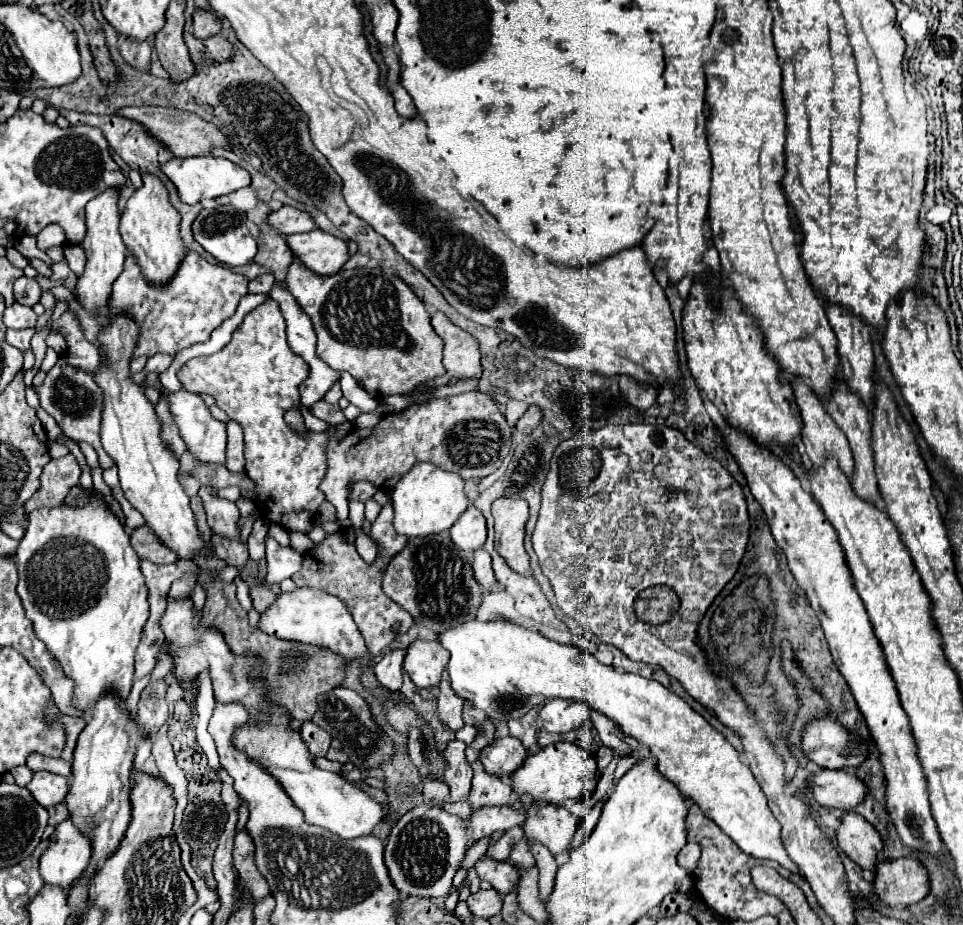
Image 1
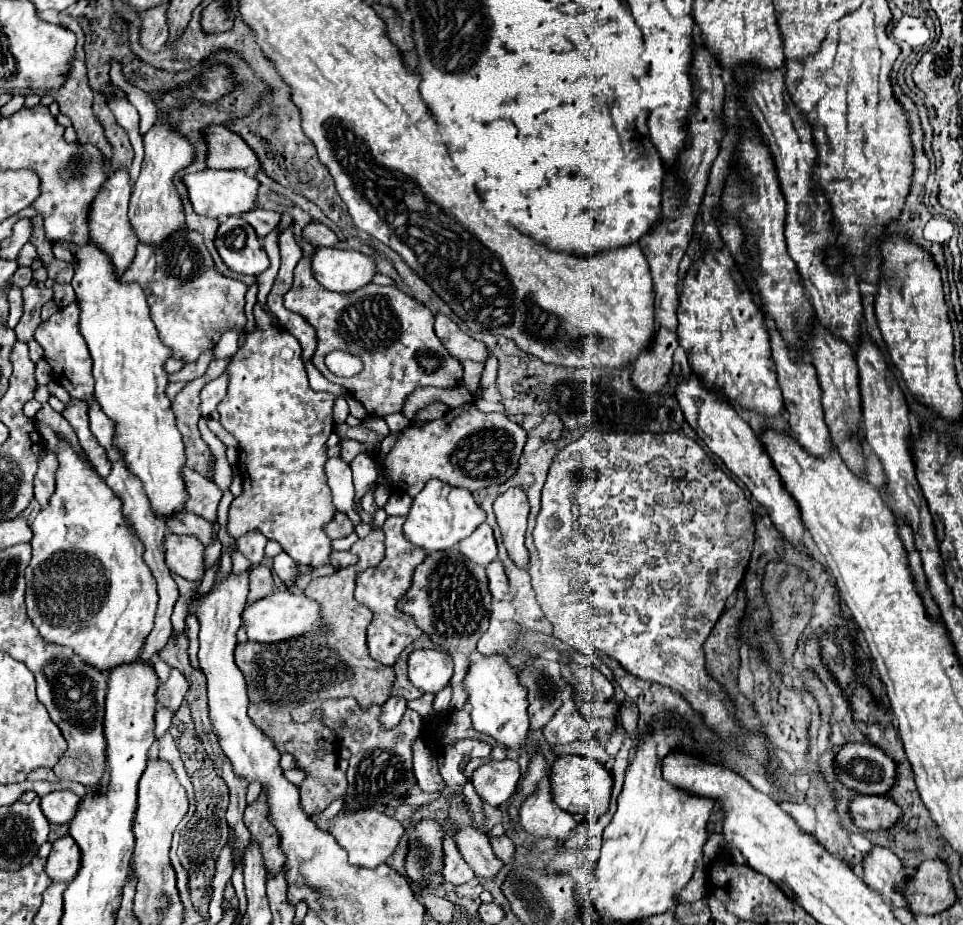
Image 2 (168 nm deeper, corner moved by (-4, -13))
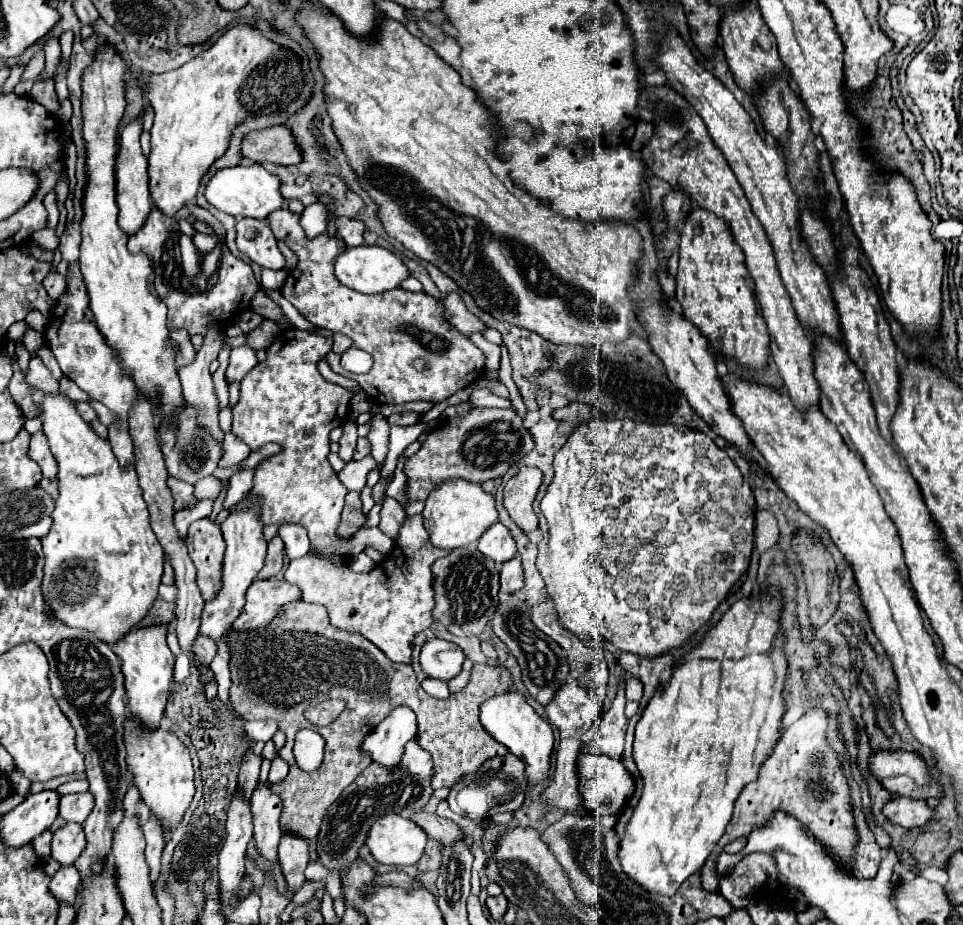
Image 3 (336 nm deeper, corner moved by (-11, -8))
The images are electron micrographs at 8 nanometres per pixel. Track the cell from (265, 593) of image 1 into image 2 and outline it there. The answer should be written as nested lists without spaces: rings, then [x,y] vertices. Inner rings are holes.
[[[256,565],[250,569],[250,593],[248,603],[256,603],[268,597],[274,591],[274,577],[272,571],[264,565]]]

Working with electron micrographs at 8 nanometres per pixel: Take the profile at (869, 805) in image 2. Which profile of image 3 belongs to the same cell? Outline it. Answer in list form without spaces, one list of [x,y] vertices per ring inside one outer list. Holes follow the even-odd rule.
[[[895,796],[891,802],[885,804],[883,814],[903,828],[925,828],[933,822],[935,810],[925,800],[913,800],[913,798],[899,798]]]

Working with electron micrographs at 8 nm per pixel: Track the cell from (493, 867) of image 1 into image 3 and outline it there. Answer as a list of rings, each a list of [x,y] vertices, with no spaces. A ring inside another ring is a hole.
[[[421,810],[421,812],[415,812],[411,816],[411,820],[415,824],[419,824],[427,832],[429,838],[435,838],[435,840],[443,838],[443,842],[451,842],[451,840],[461,840],[463,838],[463,834],[461,834],[461,830],[457,828],[455,822],[451,822],[447,818],[439,818],[437,814],[427,814],[427,812]]]

